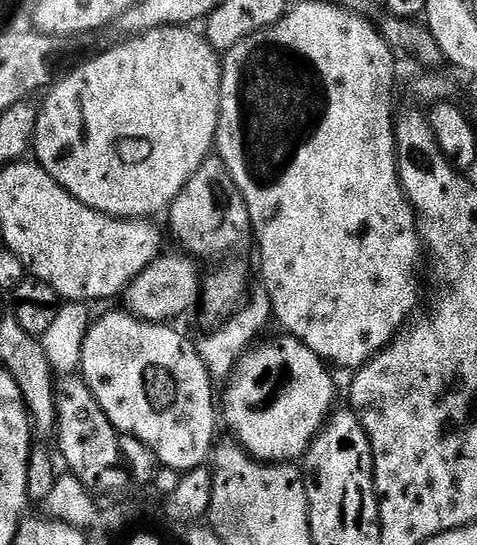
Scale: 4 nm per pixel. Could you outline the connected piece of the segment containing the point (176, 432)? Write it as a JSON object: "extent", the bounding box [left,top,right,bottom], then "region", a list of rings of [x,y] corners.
{"extent":[81,311,218,469],"region":[[[119,311],[106,313],[97,324],[95,321],[89,327],[83,344],[81,375],[117,433],[131,434],[147,444],[161,465],[187,469],[201,459],[200,444],[206,438],[206,431],[218,426],[215,419],[218,408],[212,405],[214,380],[193,341],[188,341],[178,329],[172,328],[176,326],[168,322],[139,320],[127,311]]]}

